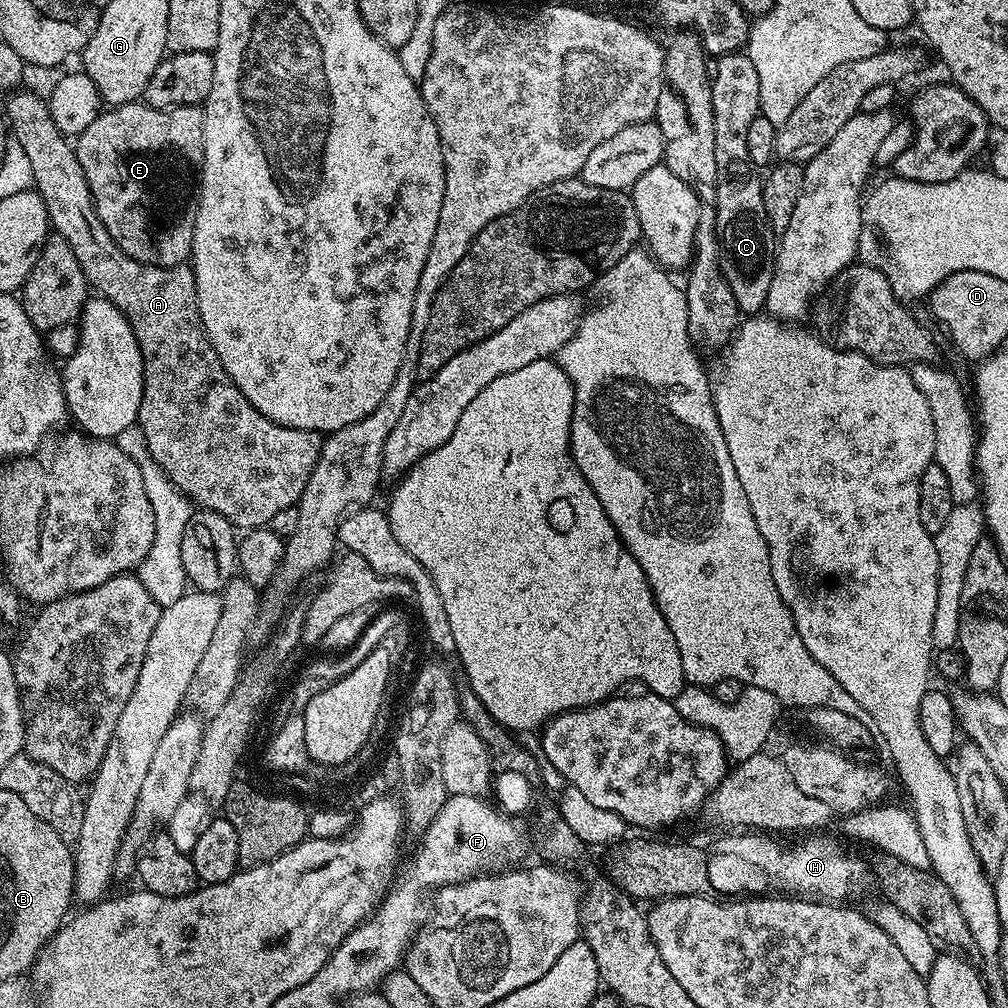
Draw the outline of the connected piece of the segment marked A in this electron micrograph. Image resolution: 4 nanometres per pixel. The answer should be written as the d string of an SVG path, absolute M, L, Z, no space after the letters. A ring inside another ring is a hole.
M17 90L11 93L5 100L8 101L4 104L4 112L8 115L9 122L12 123L11 139L16 140L18 145L22 146L26 152L26 157L30 160L33 171L34 191L38 193L46 206L51 231L55 235L66 238L66 242L70 242L70 250L74 250L74 255L78 258L78 266L82 266L82 274L88 280L89 285L99 295L105 296L111 304L118 306L118 310L124 312L124 317L128 319L130 326L134 330L134 338L138 338L138 346L142 350L142 362L144 363L144 397L142 398L142 406L140 407L138 427L144 436L144 441L148 447L148 454L151 456L152 461L166 473L172 485L183 496L188 497L197 509L222 514L222 518L226 518L231 522L232 527L237 530L251 530L253 528L263 528L271 525L274 514L279 514L282 510L294 508L299 504L302 498L302 490L306 490L306 482L310 482L310 474L314 474L314 466L320 457L320 451L324 445L325 437L318 432L307 432L306 430L287 428L281 424L276 424L270 418L266 418L260 413L244 397L242 390L238 390L238 386L234 386L234 382L226 374L226 370L222 366L222 362L218 358L214 346L208 340L208 335L204 333L204 327L200 324L200 315L198 314L198 306L196 305L196 283L194 282L194 274L192 273L191 267L187 263L179 264L173 268L150 266L149 264L143 264L127 256L116 245L114 238L110 238L106 226L102 226L102 218L98 218L96 207L92 204L90 186L86 182L86 176L82 174L82 166L78 166L75 147L70 143L69 137L63 136L58 130L58 126L54 126L54 118L50 118L47 99L27 90Z

